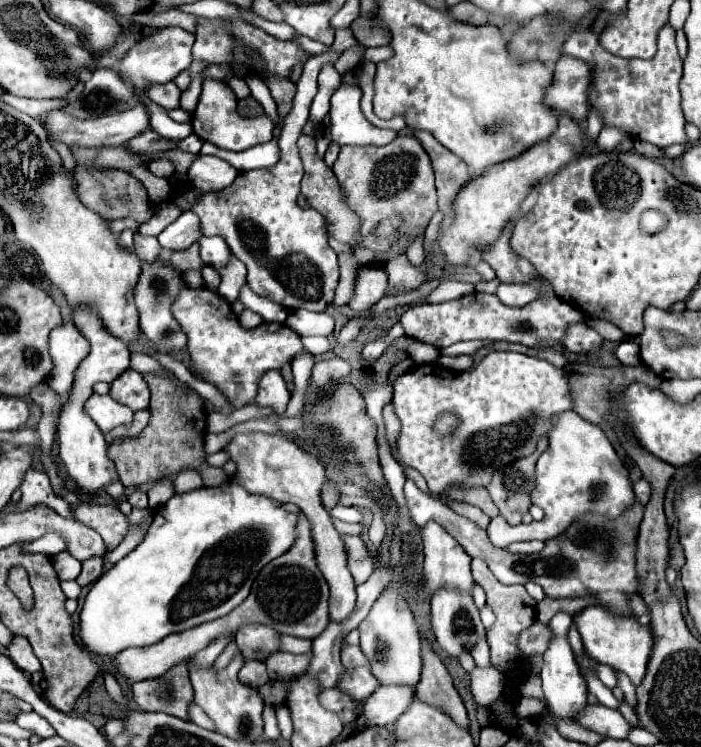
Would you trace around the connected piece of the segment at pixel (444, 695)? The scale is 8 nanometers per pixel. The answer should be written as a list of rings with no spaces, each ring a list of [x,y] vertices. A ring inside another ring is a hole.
[[[422,638],[422,678],[418,682],[418,700],[444,708],[460,726],[468,726],[466,708],[452,686],[452,678],[434,652],[432,644]]]

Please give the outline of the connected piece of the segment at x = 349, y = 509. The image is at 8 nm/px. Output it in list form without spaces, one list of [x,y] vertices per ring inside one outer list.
[[[336,506],[336,508],[330,510],[330,516],[340,518],[344,522],[364,522],[364,516],[354,506]]]

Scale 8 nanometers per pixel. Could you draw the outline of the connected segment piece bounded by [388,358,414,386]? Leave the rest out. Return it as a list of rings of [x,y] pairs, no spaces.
[[[404,358],[404,360],[400,360],[392,370],[390,370],[390,376],[388,376],[388,384],[392,386],[394,384],[394,380],[398,378],[398,376],[402,376],[402,374],[406,374],[410,368],[412,368],[414,364],[412,364],[412,360],[410,358]]]

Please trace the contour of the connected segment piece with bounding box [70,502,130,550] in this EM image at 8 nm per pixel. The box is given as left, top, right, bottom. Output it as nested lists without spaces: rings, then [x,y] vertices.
[[[80,502],[80,504],[70,504],[70,508],[72,516],[78,522],[86,524],[88,528],[94,528],[104,538],[108,550],[114,550],[130,530],[128,518],[116,506]]]

